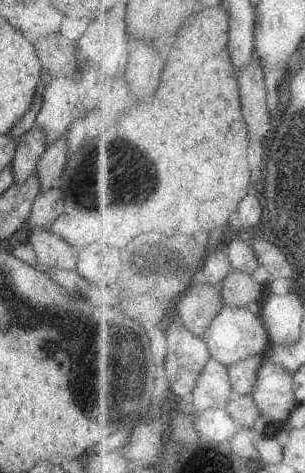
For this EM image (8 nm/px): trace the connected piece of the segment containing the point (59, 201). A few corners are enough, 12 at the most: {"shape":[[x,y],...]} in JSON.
{"shape":[[51,188],[33,203],[27,223],[48,228],[65,212],[60,188]]}

